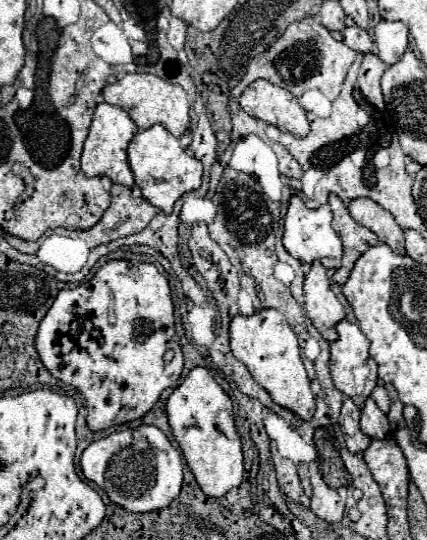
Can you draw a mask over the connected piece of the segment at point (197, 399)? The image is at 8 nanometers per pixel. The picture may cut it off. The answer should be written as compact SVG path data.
M194 367L182 381L182 385L178 385L166 401L166 413L172 433L200 489L208 497L224 497L232 487L240 487L244 479L244 457L240 439L228 439L214 425L216 413L228 409L232 409L230 397L222 391L222 387L212 379L208 369L204 367Z

